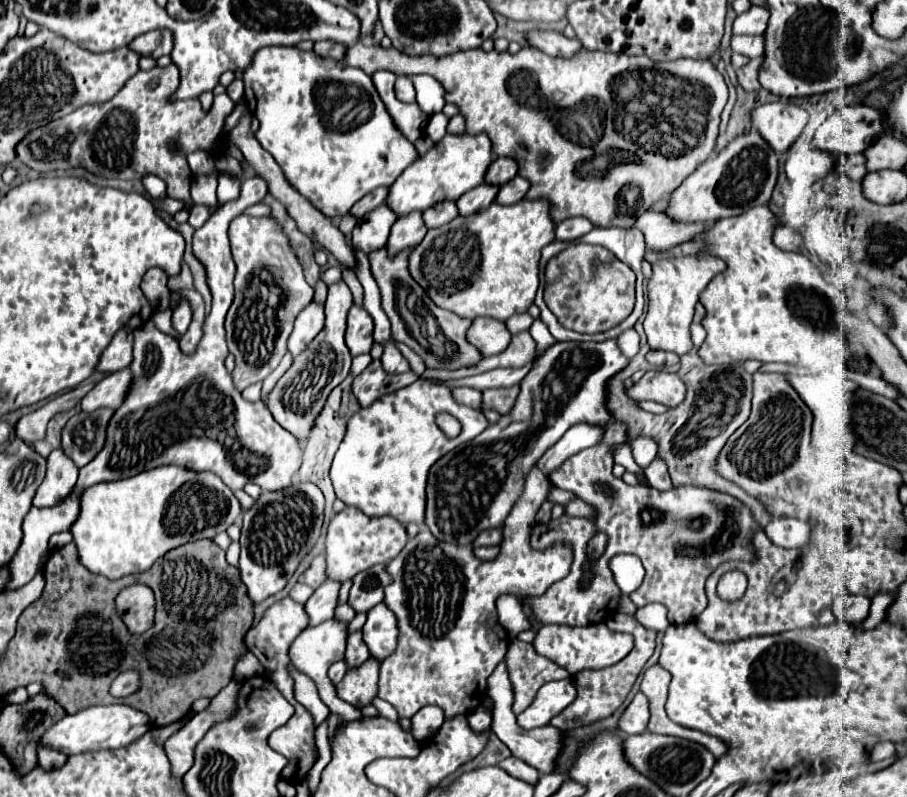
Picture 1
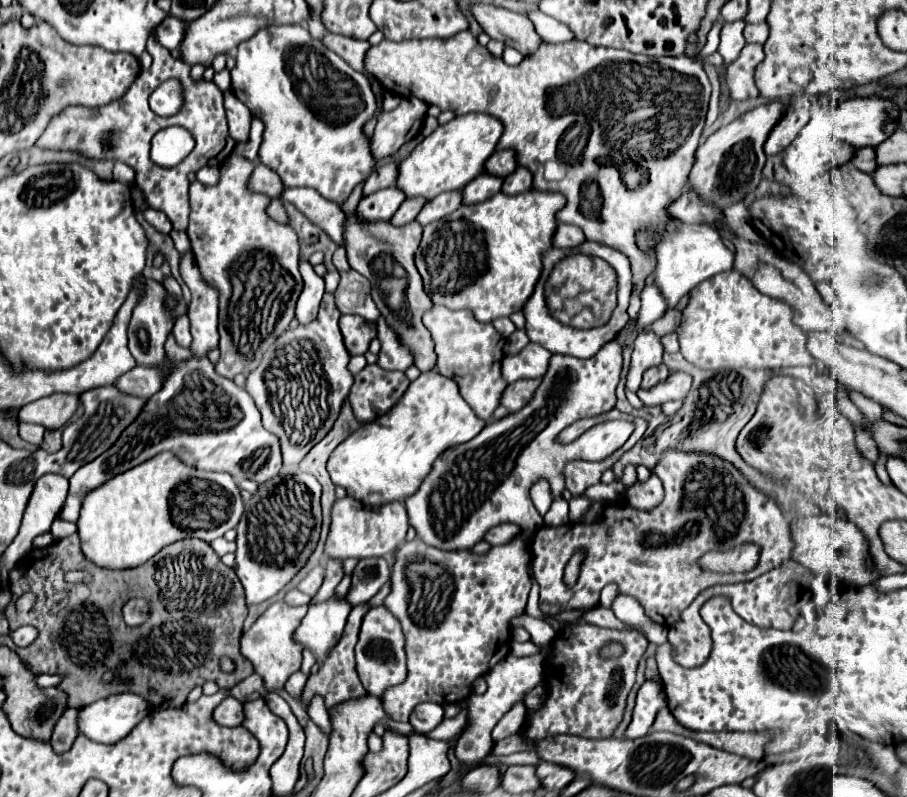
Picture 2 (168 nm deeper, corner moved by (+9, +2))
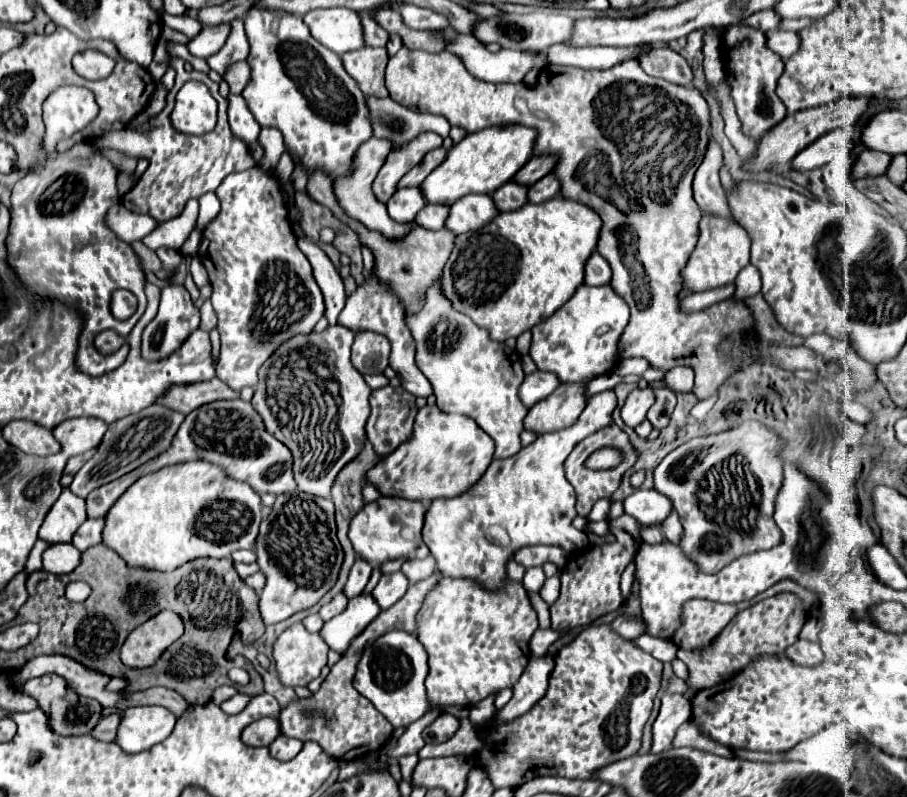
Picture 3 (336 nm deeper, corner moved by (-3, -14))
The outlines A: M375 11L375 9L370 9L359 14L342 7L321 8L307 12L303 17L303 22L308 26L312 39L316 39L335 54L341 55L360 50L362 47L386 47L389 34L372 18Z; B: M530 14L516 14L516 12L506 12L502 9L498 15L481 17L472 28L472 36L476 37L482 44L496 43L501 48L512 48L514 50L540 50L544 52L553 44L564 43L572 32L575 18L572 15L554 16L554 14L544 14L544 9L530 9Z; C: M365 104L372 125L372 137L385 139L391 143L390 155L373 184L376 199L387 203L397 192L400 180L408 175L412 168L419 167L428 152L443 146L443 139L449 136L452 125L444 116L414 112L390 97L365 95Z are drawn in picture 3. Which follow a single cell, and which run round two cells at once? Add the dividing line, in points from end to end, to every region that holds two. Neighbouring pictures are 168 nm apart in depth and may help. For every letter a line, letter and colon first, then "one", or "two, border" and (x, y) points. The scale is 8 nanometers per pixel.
A: two, border (360, 14), (363, 30), (365, 46)
B: one
C: two, border (442, 139), (434, 131), (423, 131), (410, 142), (397, 150), (391, 151)

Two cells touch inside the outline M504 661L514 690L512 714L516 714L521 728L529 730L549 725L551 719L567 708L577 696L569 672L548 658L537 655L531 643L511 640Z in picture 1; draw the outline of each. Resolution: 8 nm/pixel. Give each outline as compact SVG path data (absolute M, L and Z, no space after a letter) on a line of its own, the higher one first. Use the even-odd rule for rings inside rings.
M511 640L504 661L514 690L512 714L519 715L524 712L533 703L539 688L547 682L570 678L570 674L565 668L561 668L561 666L548 660L548 658L544 658L544 656L537 655L531 643L526 644L522 641Z
M572 677L549 681L539 688L533 703L516 715L518 725L527 730L547 726L576 696L577 689Z

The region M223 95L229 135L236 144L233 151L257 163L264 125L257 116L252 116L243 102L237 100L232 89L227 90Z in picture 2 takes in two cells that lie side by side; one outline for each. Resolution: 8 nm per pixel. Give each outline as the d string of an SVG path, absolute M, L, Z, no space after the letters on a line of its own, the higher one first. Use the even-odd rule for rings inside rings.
M232 89L227 90L223 95L230 137L235 144L248 143L252 113L243 102L237 100Z
M254 116L251 120L251 130L249 132L249 142L236 144L233 151L236 154L242 155L251 162L258 162L258 149L261 144L261 136L264 130L262 121Z

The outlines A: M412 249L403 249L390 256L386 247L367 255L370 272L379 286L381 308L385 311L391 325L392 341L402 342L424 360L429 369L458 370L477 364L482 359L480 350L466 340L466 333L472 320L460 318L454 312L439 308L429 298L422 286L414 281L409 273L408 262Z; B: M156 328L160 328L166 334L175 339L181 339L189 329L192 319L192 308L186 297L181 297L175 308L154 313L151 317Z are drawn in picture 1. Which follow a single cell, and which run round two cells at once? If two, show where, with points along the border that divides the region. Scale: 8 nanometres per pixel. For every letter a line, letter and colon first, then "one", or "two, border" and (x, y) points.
A: one
B: two, border (172, 310), (171, 326), (180, 335)

